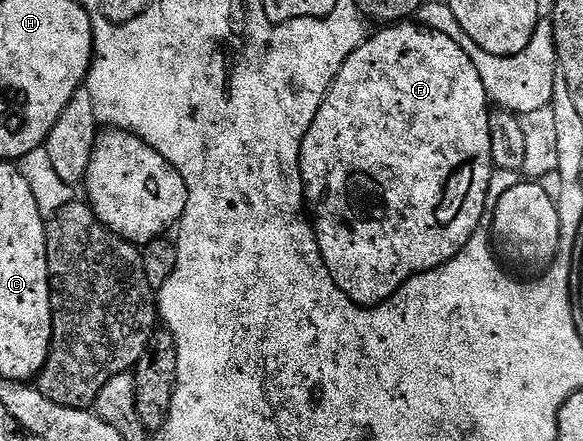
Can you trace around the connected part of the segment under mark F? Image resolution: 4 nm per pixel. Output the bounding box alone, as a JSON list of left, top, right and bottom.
[301,21,495,305]

